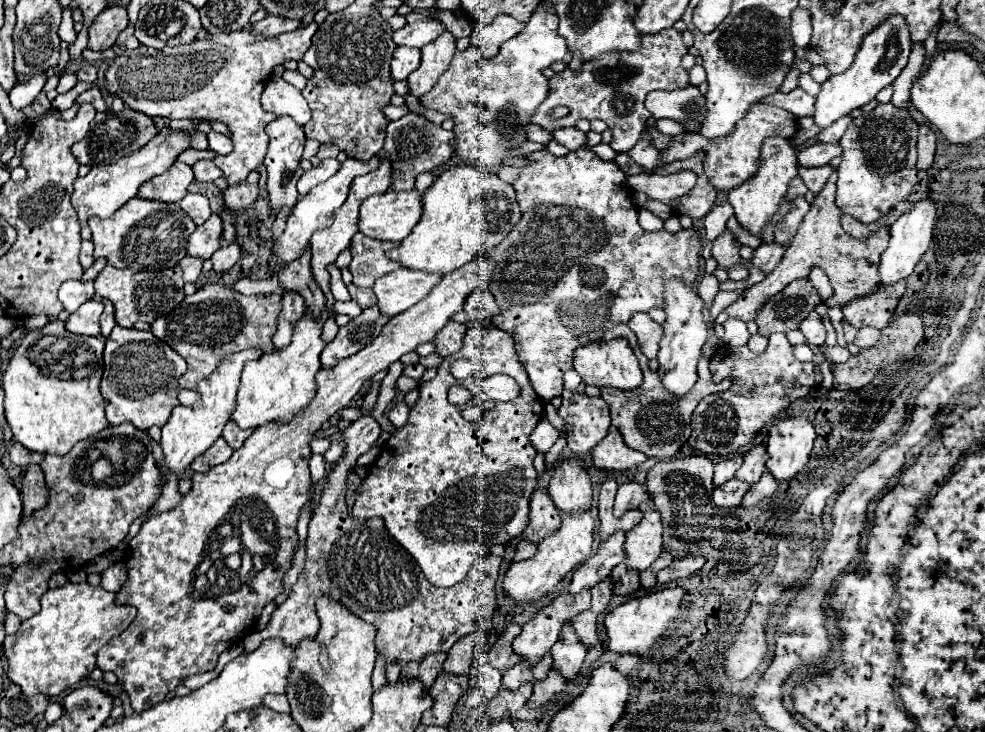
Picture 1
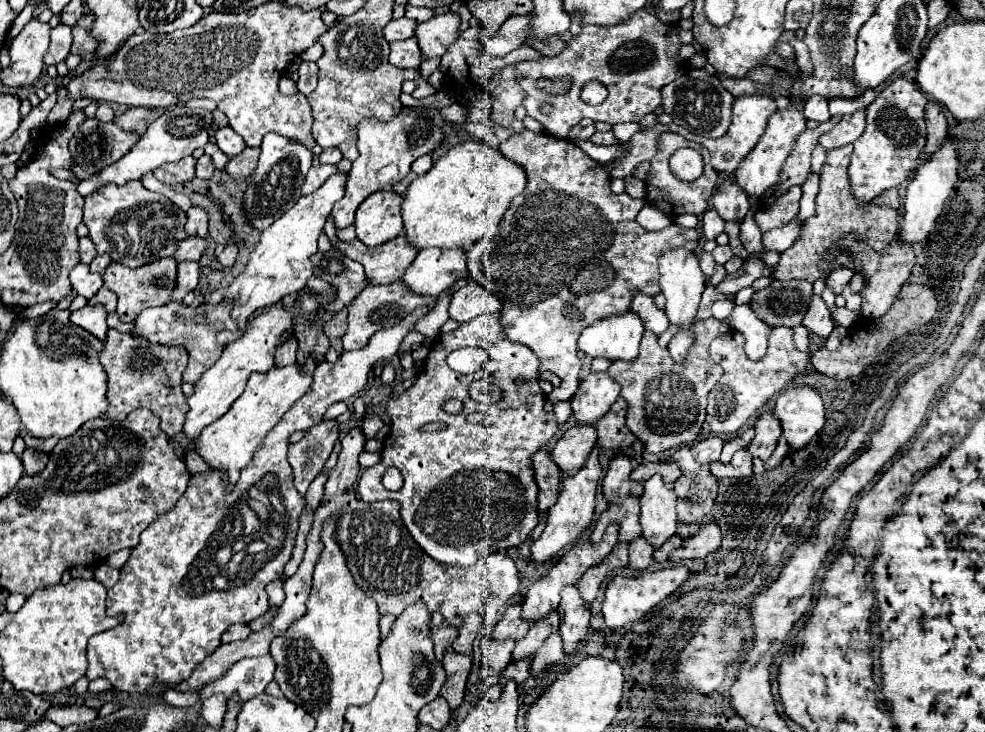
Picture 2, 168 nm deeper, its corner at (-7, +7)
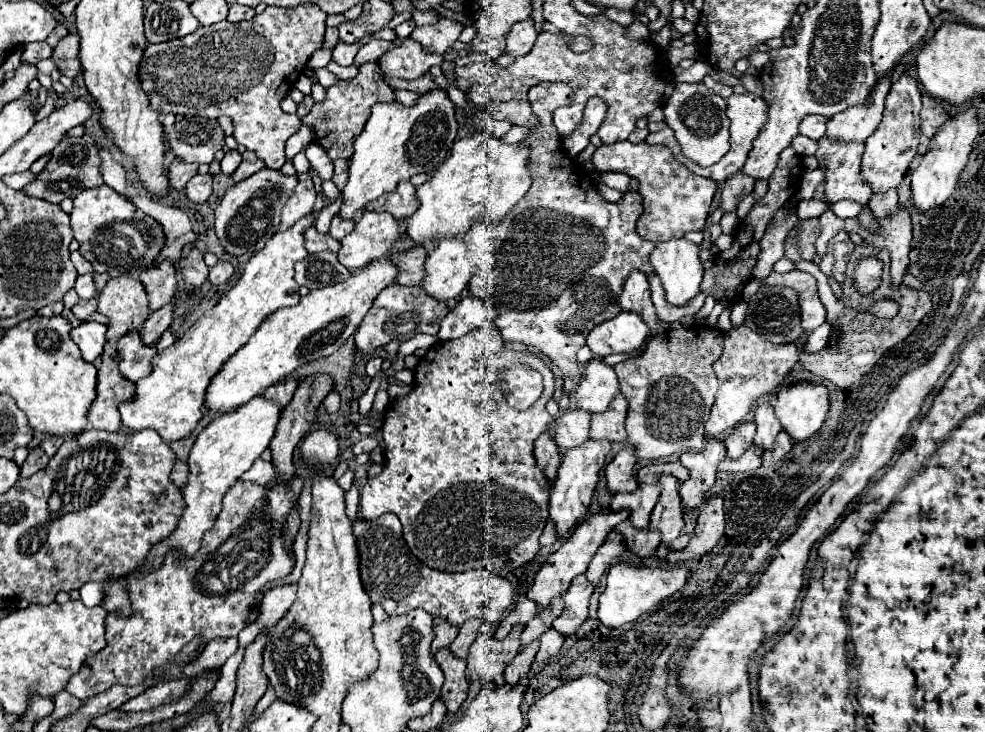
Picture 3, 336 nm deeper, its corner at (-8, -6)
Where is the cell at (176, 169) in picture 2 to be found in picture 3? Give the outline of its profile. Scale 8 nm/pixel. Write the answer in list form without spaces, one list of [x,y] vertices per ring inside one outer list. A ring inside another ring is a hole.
[[[174,158],[172,164],[170,164],[170,168],[168,168],[170,186],[172,186],[174,190],[182,192],[184,186],[186,186],[186,182],[188,182],[192,176],[196,176],[196,172],[198,172],[198,164],[186,164],[186,162],[182,162],[180,158]]]

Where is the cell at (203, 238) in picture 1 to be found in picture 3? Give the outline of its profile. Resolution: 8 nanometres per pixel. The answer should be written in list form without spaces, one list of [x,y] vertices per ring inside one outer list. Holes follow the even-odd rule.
[[[162,262],[156,268],[148,268],[144,270],[138,280],[142,282],[142,286],[148,292],[150,304],[148,304],[148,314],[160,310],[164,304],[168,304],[174,296],[176,290],[176,268],[170,262]]]

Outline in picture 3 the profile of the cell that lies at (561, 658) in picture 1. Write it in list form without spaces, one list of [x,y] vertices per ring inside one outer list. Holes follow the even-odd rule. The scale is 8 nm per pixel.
[[[584,574],[576,576],[572,580],[568,592],[564,594],[564,610],[552,622],[552,626],[558,632],[562,632],[564,636],[574,634],[588,616],[588,600],[590,600],[592,592],[594,592],[594,584]]]

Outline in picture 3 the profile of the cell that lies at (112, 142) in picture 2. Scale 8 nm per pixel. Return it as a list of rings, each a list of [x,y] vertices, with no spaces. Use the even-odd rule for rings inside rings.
[[[88,136],[62,138],[60,144],[52,150],[50,160],[46,162],[44,170],[40,174],[36,174],[34,182],[26,184],[22,188],[22,192],[28,194],[28,196],[32,196],[32,198],[42,198],[46,202],[58,204],[64,198],[74,198],[80,190],[86,190],[86,188],[94,188],[94,186],[104,184],[102,182],[102,176],[98,172],[98,166],[100,166],[98,148],[96,148],[96,144],[94,144],[92,138],[88,138]]]

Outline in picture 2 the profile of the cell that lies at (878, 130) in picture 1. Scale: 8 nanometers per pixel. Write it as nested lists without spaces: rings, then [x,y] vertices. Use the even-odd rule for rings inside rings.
[[[893,79],[877,99],[865,107],[867,127],[853,143],[849,163],[849,183],[855,199],[871,203],[883,191],[901,185],[919,165],[925,147],[925,105],[927,97],[907,79]]]

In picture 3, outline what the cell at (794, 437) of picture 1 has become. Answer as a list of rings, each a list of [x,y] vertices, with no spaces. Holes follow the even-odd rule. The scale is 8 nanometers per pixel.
[[[818,382],[782,386],[774,398],[774,412],[792,440],[812,438],[830,410],[828,388]]]

